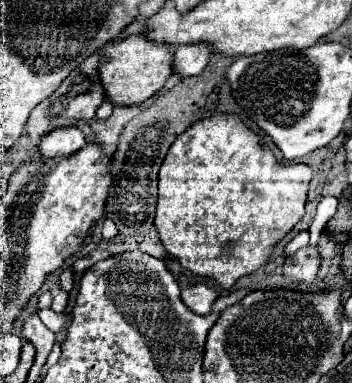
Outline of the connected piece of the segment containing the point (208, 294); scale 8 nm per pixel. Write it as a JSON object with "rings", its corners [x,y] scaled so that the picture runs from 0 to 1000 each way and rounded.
{"rings":[[[554,742],[554,747],[537,747],[537,752],[520,752],[514,757],[514,783],[520,783],[520,794],[543,809],[543,815],[554,815],[554,820],[594,820],[594,809],[599,809],[599,794],[605,794],[605,783],[616,778],[616,768],[594,752],[594,747],[582,747],[582,742]]]}

